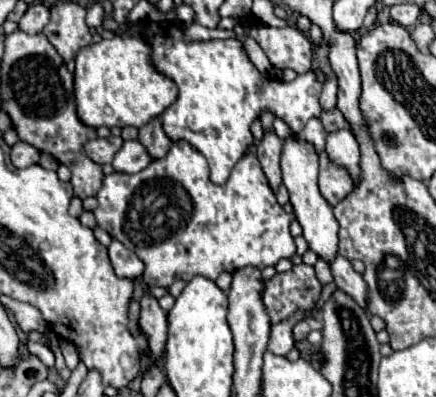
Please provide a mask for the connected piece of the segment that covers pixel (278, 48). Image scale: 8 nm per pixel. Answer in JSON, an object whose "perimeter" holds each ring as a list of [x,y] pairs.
{"perimeter":[[[251,20],[247,28],[239,24],[235,32],[239,34],[239,38],[245,38],[245,34],[253,36],[275,68],[291,68],[297,74],[311,70],[311,44],[297,28],[271,28],[257,20]]]}

